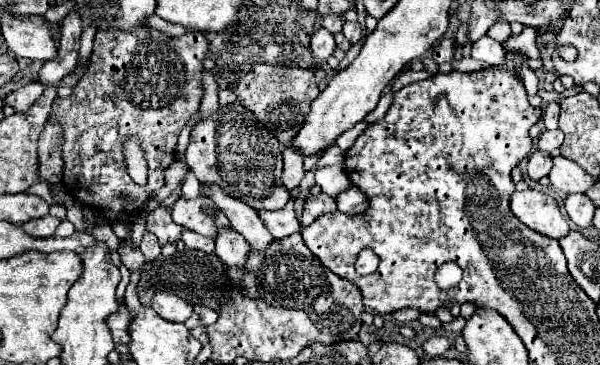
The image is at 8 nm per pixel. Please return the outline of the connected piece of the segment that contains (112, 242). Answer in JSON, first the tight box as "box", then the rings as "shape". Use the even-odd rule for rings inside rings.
{"box":[90,225,120,251],"shape":[[[96,225],[92,228],[90,233],[96,238],[96,240],[106,243],[110,250],[117,251],[119,249],[120,239],[114,233],[111,225]]]}

